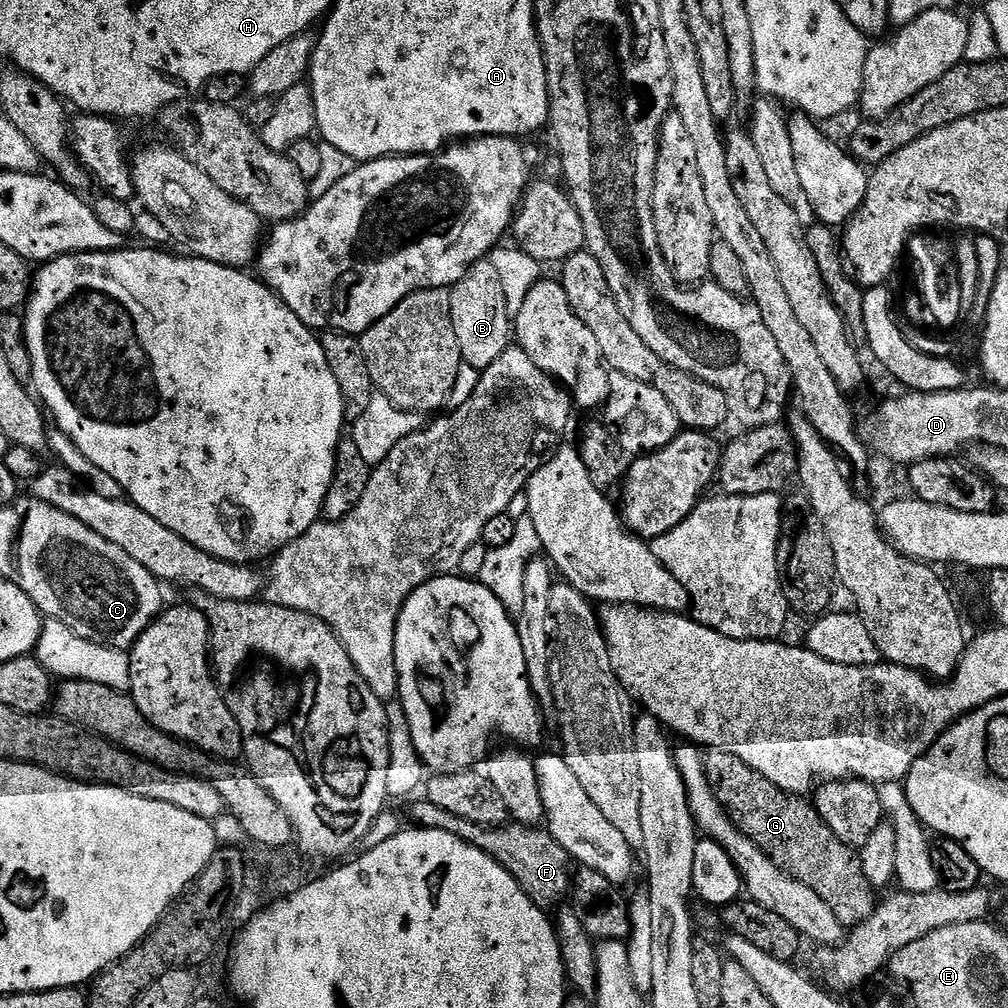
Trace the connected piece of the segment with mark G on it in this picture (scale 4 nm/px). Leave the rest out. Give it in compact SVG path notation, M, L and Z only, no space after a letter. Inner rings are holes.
M717 748L711 749L705 755L704 768L708 771L708 778L712 781L716 797L731 816L732 823L744 835L750 837L771 860L776 861L785 872L789 872L798 882L810 886L810 890L817 892L832 907L836 917L844 925L858 925L866 918L870 918L870 914L874 914L878 896L875 896L877 893L874 887L864 876L861 853L853 845L842 842L836 837L834 830L830 830L830 826L824 824L820 811L816 809L811 799L795 796L793 792L774 786L774 782L770 782L762 774L746 766L746 762L734 758L734 754L726 754Z

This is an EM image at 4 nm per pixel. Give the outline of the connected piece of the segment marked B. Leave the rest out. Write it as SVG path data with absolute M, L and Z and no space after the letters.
M488 258L473 264L457 284L453 284L452 321L458 334L458 346L465 365L477 370L497 363L514 336L514 320L510 315L502 280Z

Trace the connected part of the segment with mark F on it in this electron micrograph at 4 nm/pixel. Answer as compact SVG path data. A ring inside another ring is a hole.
M427 802L414 805L412 816L417 825L446 830L446 834L454 834L467 844L473 844L478 850L490 854L507 872L514 874L516 881L539 908L555 909L563 905L573 891L574 861L567 850L552 837L552 833L543 827L515 822L509 822L503 827L484 827L464 817L456 817Z

